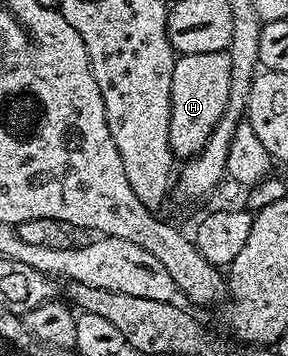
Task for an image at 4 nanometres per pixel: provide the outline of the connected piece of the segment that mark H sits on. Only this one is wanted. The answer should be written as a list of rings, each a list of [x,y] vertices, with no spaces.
[[[227,52],[222,53],[189,53],[177,56],[174,67],[174,79],[170,87],[170,147],[177,158],[197,157],[206,147],[206,141],[214,131],[218,119],[226,111],[226,103],[230,95],[230,59]]]

